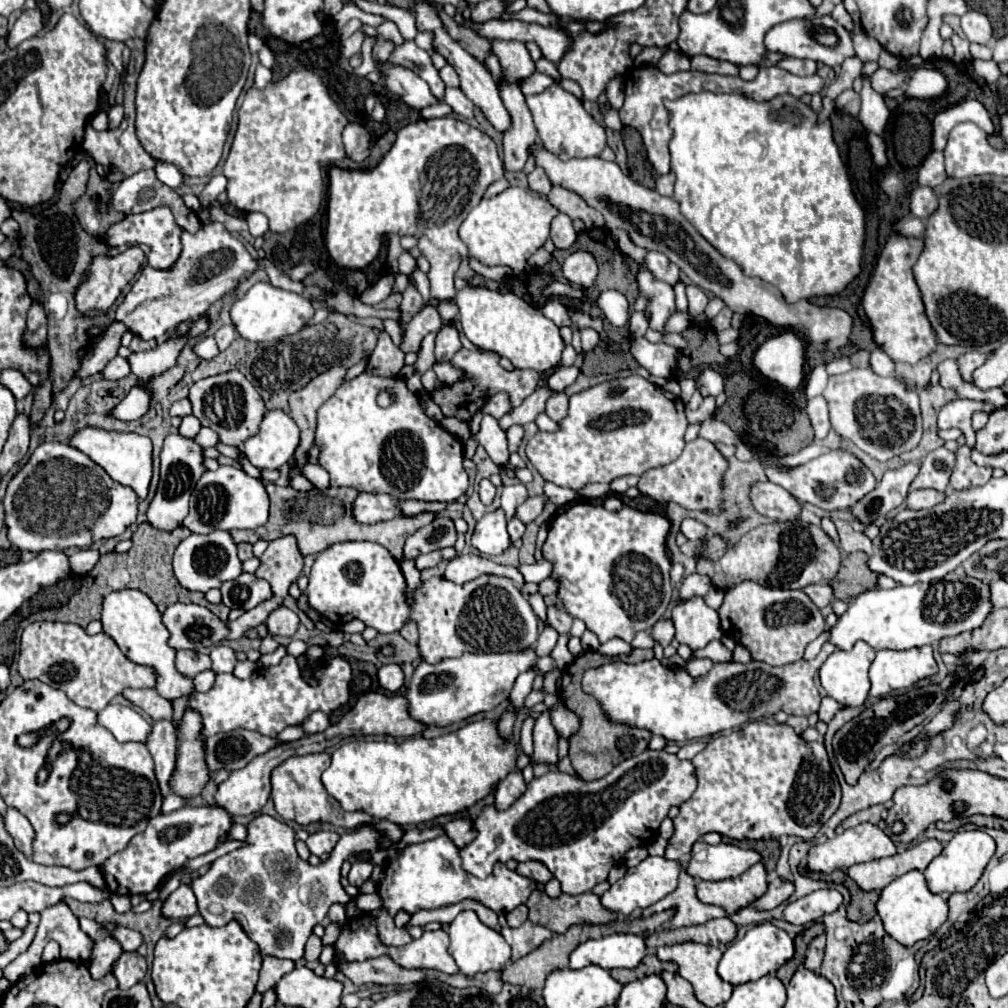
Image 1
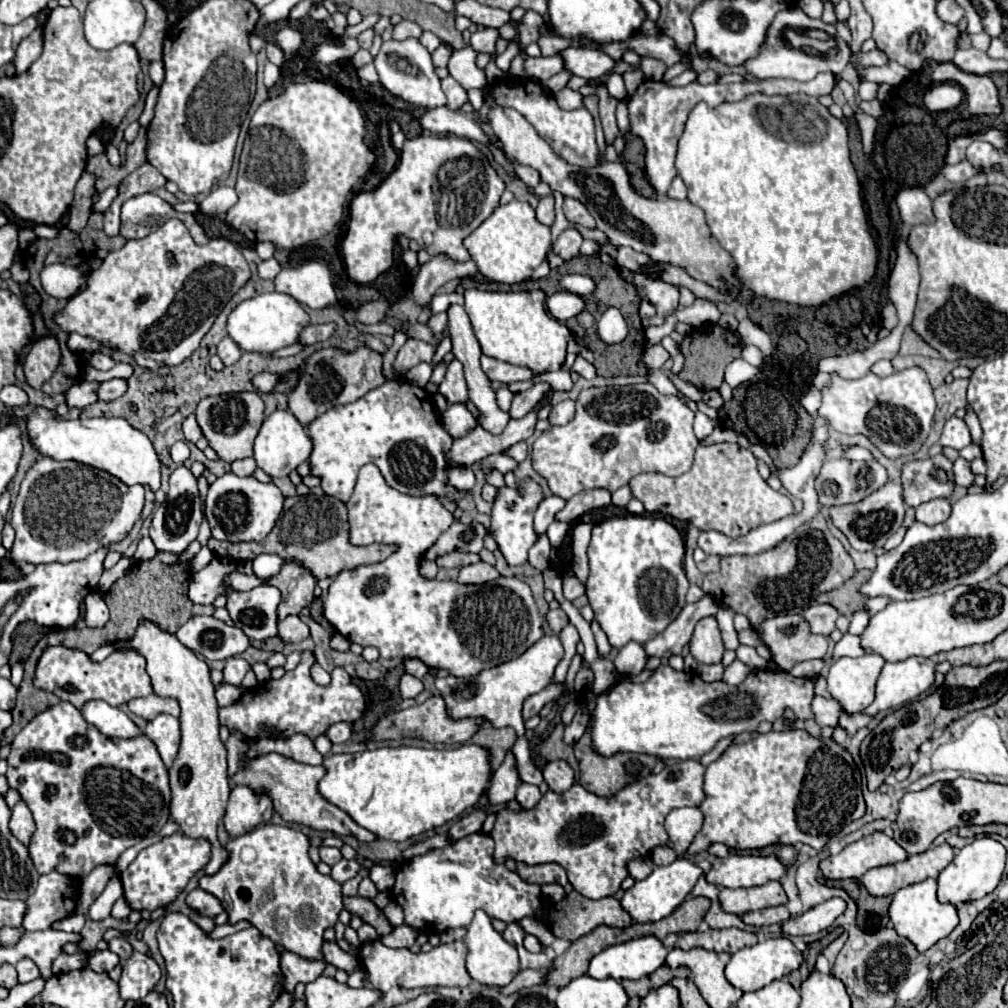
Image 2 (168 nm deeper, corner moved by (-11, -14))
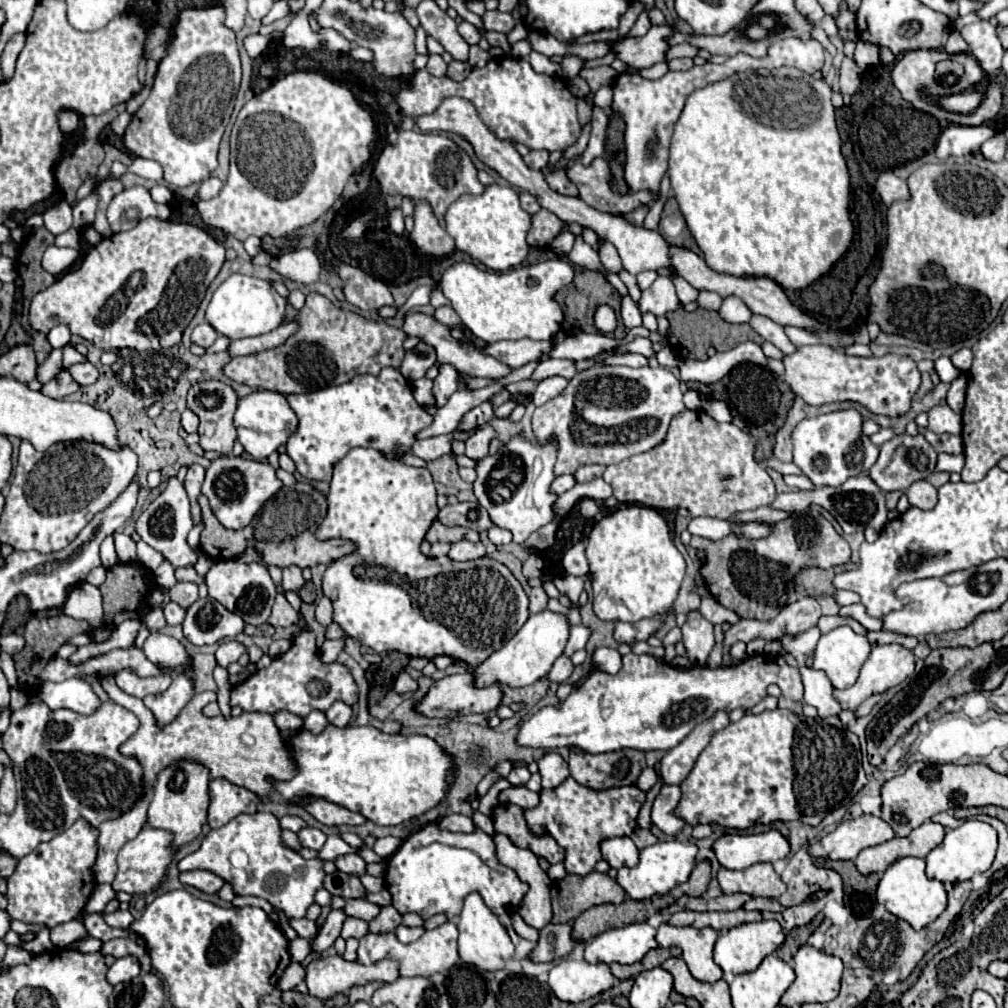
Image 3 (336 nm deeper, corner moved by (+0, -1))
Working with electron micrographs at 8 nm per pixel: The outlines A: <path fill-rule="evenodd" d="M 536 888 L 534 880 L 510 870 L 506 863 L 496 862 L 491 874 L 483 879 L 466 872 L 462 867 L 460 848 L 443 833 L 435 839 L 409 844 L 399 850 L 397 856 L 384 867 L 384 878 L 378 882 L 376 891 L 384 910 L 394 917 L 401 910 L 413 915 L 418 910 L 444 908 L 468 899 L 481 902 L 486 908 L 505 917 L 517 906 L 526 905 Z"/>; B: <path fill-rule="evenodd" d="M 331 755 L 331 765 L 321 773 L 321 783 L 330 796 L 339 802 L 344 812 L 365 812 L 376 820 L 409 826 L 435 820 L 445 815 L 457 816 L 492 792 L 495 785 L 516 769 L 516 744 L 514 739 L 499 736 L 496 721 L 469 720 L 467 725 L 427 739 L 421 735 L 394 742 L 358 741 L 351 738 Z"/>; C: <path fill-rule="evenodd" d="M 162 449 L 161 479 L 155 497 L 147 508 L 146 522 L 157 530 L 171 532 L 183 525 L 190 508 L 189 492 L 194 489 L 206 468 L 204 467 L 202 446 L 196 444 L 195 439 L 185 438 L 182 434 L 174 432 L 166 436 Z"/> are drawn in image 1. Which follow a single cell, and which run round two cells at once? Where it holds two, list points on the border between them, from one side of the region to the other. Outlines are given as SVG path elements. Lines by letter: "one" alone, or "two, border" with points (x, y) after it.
A: one
B: one
C: one

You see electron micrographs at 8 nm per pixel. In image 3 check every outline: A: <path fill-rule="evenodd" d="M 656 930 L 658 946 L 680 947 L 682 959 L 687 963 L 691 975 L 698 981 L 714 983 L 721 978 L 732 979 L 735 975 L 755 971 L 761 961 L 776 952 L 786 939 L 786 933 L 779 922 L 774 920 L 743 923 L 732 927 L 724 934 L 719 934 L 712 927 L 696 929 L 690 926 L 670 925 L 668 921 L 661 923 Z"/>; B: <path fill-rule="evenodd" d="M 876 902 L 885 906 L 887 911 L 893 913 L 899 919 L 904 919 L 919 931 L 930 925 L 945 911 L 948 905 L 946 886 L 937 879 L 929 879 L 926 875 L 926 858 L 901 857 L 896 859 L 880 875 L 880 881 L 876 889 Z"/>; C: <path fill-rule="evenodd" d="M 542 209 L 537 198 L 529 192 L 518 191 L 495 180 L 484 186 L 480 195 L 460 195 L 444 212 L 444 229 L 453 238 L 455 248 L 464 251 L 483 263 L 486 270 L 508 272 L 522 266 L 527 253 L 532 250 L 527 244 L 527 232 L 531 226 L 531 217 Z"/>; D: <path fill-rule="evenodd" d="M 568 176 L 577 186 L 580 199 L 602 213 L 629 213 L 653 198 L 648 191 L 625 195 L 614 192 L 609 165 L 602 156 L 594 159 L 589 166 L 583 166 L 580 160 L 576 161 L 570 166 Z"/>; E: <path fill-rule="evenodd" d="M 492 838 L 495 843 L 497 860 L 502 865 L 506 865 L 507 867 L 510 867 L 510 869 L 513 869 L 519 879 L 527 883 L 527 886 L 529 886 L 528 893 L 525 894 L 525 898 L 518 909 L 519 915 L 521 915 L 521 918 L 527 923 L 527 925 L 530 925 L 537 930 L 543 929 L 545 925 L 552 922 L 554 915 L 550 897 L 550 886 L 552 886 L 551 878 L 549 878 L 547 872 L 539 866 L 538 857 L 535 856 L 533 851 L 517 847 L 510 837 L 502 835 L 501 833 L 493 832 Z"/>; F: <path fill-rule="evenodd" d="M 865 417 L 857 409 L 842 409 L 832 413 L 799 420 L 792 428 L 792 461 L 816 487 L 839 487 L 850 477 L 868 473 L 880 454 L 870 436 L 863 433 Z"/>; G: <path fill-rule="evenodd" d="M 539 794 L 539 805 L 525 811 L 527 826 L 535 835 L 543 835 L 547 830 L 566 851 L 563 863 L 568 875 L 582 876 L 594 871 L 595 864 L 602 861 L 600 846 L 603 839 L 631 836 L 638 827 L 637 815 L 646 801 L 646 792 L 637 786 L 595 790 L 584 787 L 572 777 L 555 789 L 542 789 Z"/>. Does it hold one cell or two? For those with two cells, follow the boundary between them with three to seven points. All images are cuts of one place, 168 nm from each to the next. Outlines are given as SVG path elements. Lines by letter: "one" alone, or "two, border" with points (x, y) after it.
A: two, border (720, 934), (715, 939), (713, 946), (713, 960), (725, 976)
B: one
C: two, border (519, 191), (517, 193), (519, 203), (531, 215)
D: one
E: one
F: one
G: one

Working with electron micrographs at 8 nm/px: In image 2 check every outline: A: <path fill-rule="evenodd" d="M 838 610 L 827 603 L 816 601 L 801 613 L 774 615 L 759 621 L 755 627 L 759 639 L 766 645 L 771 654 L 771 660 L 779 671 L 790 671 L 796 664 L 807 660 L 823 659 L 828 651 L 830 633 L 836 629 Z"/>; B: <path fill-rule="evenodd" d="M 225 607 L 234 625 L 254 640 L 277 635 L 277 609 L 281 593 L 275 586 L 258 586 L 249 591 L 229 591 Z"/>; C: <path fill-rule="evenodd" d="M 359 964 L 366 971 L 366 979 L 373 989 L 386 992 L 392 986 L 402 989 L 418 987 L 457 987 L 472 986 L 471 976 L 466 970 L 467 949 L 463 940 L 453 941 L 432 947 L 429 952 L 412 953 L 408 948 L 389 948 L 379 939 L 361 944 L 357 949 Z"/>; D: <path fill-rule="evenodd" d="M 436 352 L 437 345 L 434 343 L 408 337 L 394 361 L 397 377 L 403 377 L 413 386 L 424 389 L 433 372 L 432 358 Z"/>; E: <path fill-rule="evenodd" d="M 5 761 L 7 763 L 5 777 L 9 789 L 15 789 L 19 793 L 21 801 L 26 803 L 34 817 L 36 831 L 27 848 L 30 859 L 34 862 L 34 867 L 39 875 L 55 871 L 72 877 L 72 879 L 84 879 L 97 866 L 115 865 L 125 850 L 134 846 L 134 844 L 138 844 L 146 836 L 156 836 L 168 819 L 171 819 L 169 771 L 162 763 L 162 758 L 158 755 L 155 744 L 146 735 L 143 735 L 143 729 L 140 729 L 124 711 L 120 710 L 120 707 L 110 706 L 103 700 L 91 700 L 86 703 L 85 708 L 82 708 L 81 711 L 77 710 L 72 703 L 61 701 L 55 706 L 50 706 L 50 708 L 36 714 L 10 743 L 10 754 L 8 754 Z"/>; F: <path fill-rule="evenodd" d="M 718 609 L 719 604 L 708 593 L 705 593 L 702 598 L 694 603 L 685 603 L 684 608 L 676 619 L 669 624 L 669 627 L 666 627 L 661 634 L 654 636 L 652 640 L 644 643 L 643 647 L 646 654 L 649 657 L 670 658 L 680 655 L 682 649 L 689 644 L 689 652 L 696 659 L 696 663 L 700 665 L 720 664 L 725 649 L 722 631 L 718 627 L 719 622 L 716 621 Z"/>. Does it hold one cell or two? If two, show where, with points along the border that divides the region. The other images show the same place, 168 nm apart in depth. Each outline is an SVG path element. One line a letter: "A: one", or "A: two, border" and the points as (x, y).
A: two, border (800, 615), (805, 618), (809, 627), (815, 633), (822, 633), (828, 637)
B: one
C: one
D: two, border (431, 364), (421, 362), (413, 365), (403, 376)
E: two, border (81, 711), (81, 715), (107, 737), (129, 739), (135, 738), (140, 734), (142, 735)
F: two, border (715, 617), (713, 615), (703, 617), (694, 626), (689, 643)

